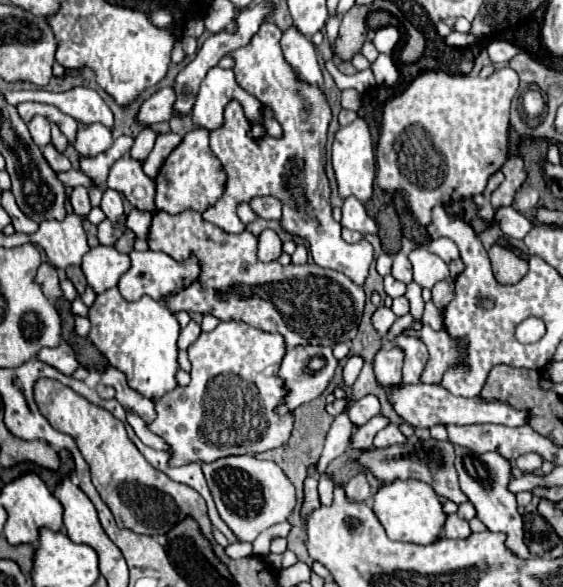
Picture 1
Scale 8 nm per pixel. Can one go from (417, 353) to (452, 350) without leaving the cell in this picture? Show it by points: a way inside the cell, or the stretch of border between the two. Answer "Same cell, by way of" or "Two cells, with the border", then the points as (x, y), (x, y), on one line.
Two cells, with the border (415, 333), (426, 344), (426, 347), (429, 351), (429, 359), (426, 368), (424, 369), (424, 371), (422, 371), (420, 382)

